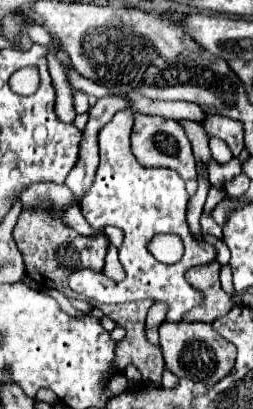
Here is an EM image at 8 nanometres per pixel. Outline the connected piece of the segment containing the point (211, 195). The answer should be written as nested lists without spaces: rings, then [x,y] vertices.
[[[211,186],[203,209],[203,214],[208,215],[202,215],[201,220],[203,219],[203,217],[208,217],[207,220],[211,220],[211,211],[215,208],[215,206],[217,206],[219,202],[221,202],[225,198],[225,196],[226,193],[223,189]]]

